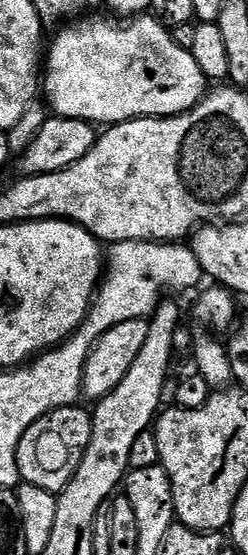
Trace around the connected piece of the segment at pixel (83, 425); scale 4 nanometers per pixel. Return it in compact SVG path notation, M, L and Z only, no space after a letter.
M75 404L48 412L36 420L28 432L24 432L16 448L18 477L22 482L44 488L44 492L52 492L56 496L66 489L72 476L76 476L76 468L80 468L80 460L84 460L84 452L88 448L94 427L91 411L81 410L80 407L81 405Z

